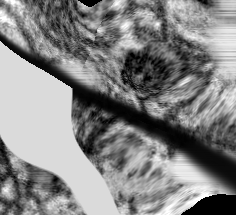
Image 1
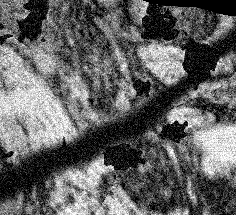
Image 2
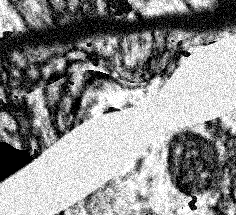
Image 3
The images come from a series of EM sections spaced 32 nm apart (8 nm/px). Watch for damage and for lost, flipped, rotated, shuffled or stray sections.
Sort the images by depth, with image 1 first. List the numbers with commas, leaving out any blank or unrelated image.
1, 2, 3

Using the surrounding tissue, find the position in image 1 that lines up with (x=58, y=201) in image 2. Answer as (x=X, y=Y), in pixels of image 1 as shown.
(x=104, y=167)

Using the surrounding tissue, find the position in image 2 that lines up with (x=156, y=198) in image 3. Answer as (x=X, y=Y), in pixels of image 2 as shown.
(x=113, y=205)

